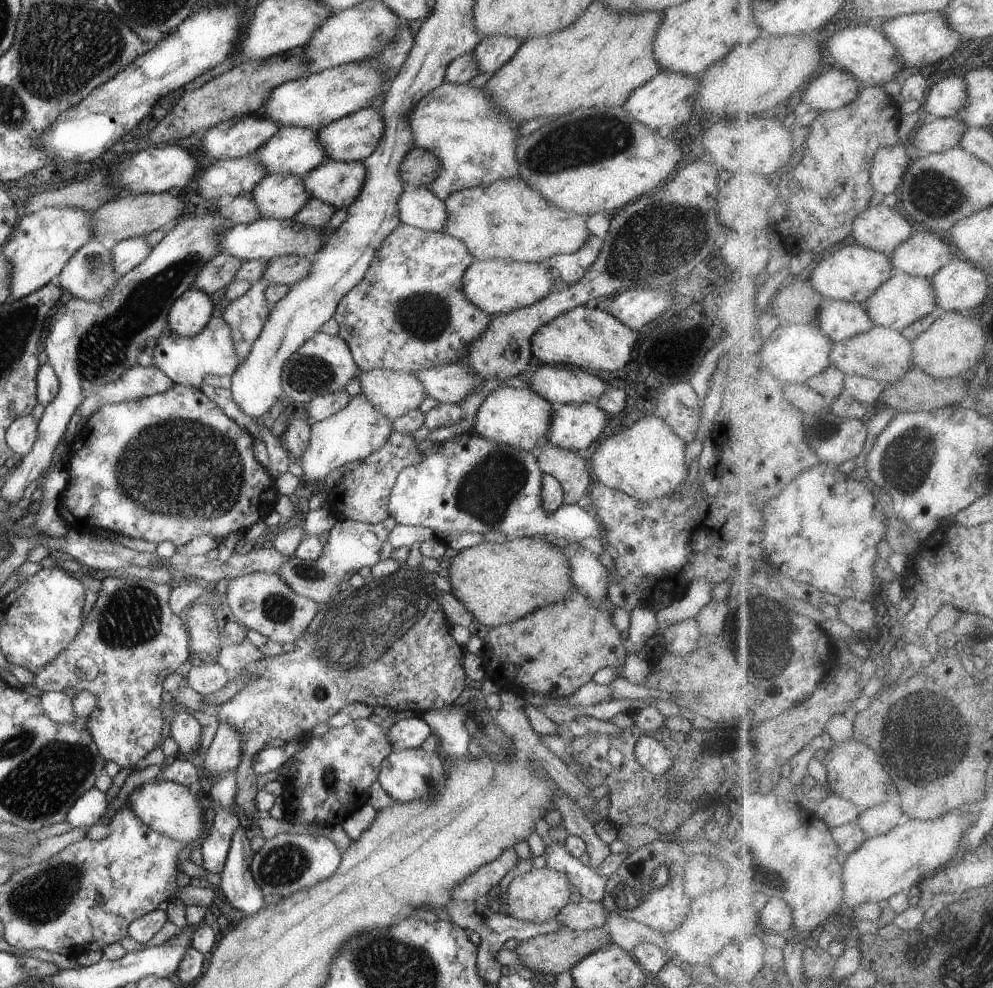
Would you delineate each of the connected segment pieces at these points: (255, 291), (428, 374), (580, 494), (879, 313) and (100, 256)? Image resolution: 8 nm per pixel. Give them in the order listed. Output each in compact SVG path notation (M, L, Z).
M266 279L257 280L244 296L231 300L224 310L223 317L230 325L239 364L248 356L270 314L272 304L265 299L268 287Z
M458 361L429 369L420 369L414 372L420 380L427 396L431 396L440 403L456 403L465 400L476 392L481 383L469 368Z
M548 444L537 461L544 473L550 474L561 484L565 506L586 503L584 492L593 486L595 479L584 457L576 451Z
M899 271L867 302L871 315L878 325L903 331L907 326L934 314L941 308L933 280Z
M91 239L72 256L51 283L70 292L75 299L99 301L115 287L120 277L121 274L110 266L110 250Z

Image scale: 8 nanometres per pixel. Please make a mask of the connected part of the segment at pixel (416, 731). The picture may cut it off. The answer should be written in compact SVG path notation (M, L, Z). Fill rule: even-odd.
M417 714L414 717L398 719L387 731L387 741L392 750L420 748L432 734L429 724Z

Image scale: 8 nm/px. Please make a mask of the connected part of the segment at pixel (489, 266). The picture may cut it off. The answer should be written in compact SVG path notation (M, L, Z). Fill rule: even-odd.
M482 259L468 265L461 280L465 297L490 316L506 314L533 305L547 297L554 286L553 270L542 263L512 259Z

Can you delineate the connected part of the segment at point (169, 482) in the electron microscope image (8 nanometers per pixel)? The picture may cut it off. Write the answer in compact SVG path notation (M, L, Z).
M173 383L172 388L164 392L144 397L135 401L122 401L119 403L106 403L98 407L98 410L90 415L75 434L69 446L69 458L67 468L69 470L70 483L62 493L59 513L66 521L68 528L76 532L91 533L96 529L100 531L114 532L116 535L124 534L138 540L146 540L160 544L169 540L176 547L185 545L193 538L202 534L223 542L230 534L237 534L239 541L243 541L246 531L257 522L265 518L275 510L275 504L279 497L275 480L268 474L267 469L254 457L254 439L251 434L242 428L235 420L226 416L222 409L212 402L199 388Z

